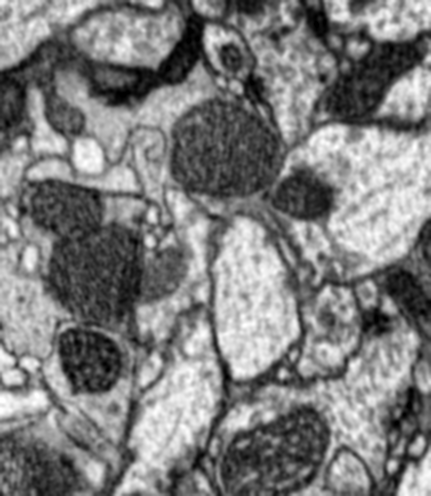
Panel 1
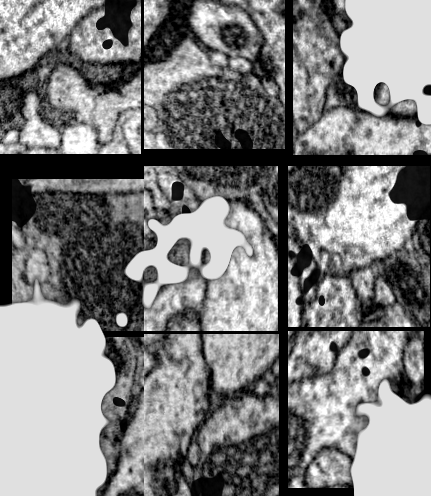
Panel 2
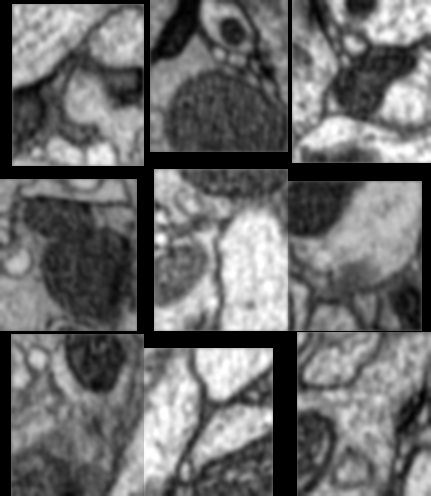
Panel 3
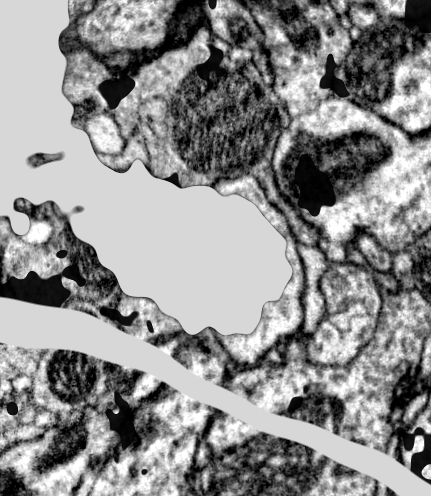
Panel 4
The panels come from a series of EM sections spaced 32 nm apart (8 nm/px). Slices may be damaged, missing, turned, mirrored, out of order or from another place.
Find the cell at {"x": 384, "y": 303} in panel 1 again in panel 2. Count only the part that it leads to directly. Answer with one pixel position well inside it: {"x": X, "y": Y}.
{"x": 383, "y": 294}

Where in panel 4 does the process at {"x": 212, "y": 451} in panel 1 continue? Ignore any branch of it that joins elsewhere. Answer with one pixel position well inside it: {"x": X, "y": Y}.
{"x": 204, "y": 453}

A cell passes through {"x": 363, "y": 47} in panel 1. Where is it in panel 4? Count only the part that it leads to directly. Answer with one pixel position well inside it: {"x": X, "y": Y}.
{"x": 363, "y": 16}

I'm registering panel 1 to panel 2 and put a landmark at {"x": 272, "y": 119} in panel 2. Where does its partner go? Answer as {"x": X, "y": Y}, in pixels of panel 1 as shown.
{"x": 266, "y": 139}

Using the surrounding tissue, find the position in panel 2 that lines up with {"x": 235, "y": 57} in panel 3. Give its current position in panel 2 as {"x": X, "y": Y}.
{"x": 237, "y": 60}

